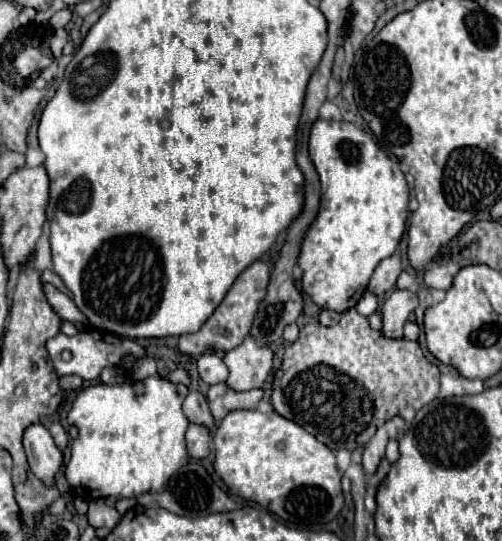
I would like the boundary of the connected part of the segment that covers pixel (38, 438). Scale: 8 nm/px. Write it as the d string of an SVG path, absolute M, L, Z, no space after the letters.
M30 425L24 431L24 449L32 473L46 485L54 487L60 467L64 465L64 453L56 447L46 425Z

